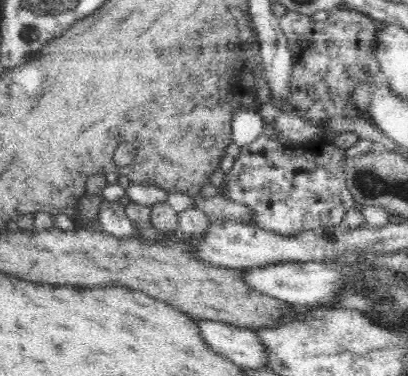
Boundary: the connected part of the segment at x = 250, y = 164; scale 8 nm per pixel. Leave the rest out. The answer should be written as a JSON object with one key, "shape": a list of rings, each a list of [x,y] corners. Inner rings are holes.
{"shape":[[[277,132],[276,134],[277,137],[271,139],[263,133],[251,144],[240,147],[239,153],[234,157],[232,170],[225,177],[228,199],[254,211],[252,225],[283,236],[295,236],[329,226],[344,226],[347,210],[355,208],[356,204],[347,186],[345,148],[336,146],[330,137],[296,144],[287,142]]]}

